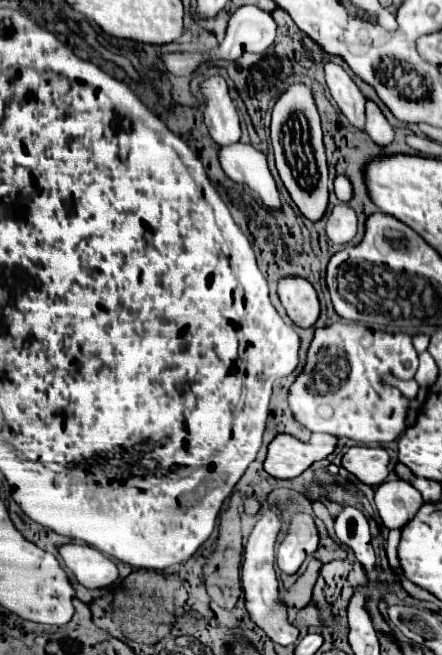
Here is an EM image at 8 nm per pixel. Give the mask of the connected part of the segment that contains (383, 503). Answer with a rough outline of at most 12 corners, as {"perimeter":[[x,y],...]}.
{"perimeter":[[400,478],[382,482],[374,502],[390,530],[408,524],[424,506]]}

